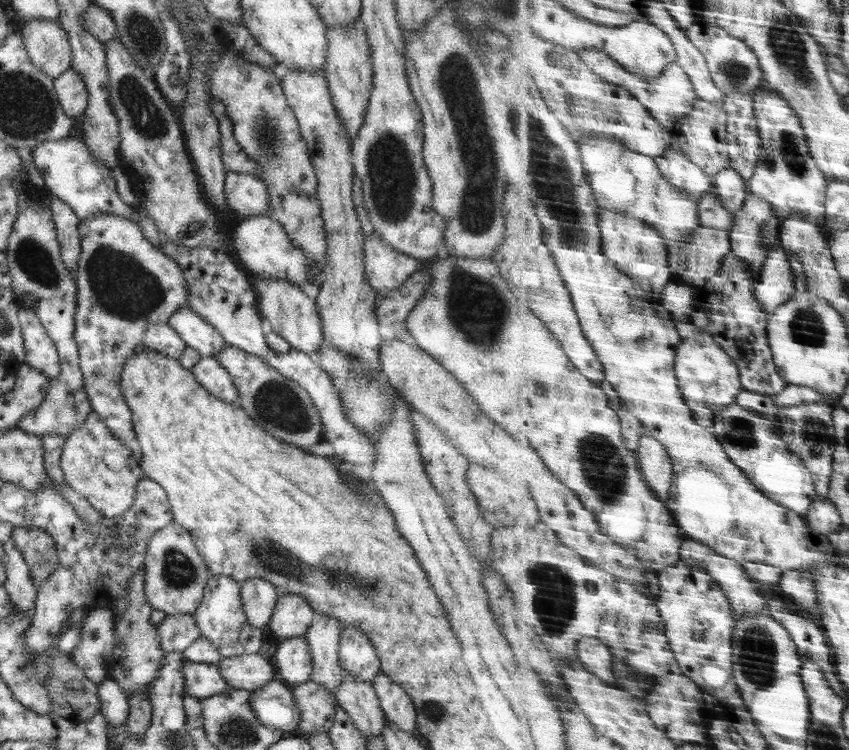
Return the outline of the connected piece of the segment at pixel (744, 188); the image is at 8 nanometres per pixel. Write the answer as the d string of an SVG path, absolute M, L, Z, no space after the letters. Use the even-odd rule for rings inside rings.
M731 164L715 177L716 194L721 197L728 210L737 212L745 207L747 198L752 192L746 179L730 166Z

